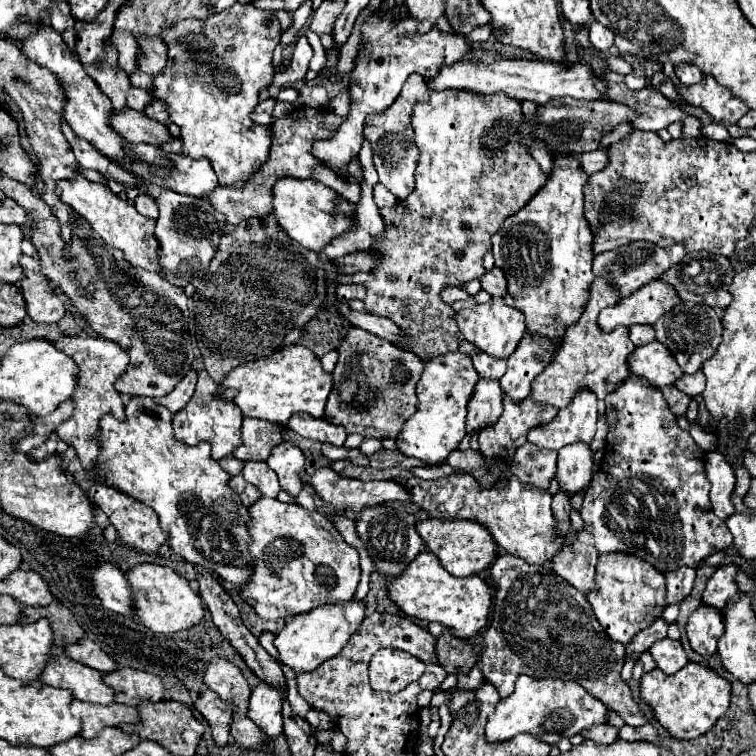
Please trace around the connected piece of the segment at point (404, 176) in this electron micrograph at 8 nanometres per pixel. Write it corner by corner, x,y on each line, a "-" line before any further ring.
395,100
385,112
371,114
365,120
365,138
373,148
373,164
377,168
379,182
399,200
409,196
409,192
413,190
413,172
417,164
417,146
413,144
413,128
409,124
411,110
411,102

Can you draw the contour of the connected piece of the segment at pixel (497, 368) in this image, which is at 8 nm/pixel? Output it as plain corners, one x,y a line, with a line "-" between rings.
477,352
477,356
473,356
473,368
477,370
479,378
499,380
505,374
507,360
493,360
493,356
483,356
483,352

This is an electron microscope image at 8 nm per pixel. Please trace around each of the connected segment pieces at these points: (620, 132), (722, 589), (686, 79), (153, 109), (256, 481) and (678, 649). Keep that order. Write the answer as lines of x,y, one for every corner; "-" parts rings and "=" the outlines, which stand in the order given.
628,122
620,124
612,132
603,136
599,148
609,147
611,144
626,138
633,130
635,129
=
729,564
729,566
719,566
717,572
709,578
707,588
701,596
701,602
705,606
713,606
717,610
725,610
729,602
735,602
739,596
737,584
735,584
735,574
737,574
737,566
=
675,64
675,74
681,84
697,84
701,80
701,70
693,64
=
153,102
153,104
149,104
149,106
143,110
143,114
145,114
147,118
155,120
155,122
161,122
161,124
165,124
165,122
167,122
165,108
161,108
161,102
=
249,462
243,468
243,478
253,484
255,488
259,488
259,492
267,498
277,498
281,486
277,482
277,474
265,464
265,462
=
659,640
657,644
653,644
653,648
649,648
649,654
653,656
657,668
665,674
675,674
687,664
687,656
679,640

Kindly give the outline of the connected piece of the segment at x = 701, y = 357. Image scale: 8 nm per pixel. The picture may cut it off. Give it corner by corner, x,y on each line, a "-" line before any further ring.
679,302
669,312
665,312
661,320
653,324
653,330
655,338
669,348
669,352
673,354
673,358
685,374
695,374
701,368
701,364
709,360
709,356
713,356
717,344
721,344
721,316
705,304

